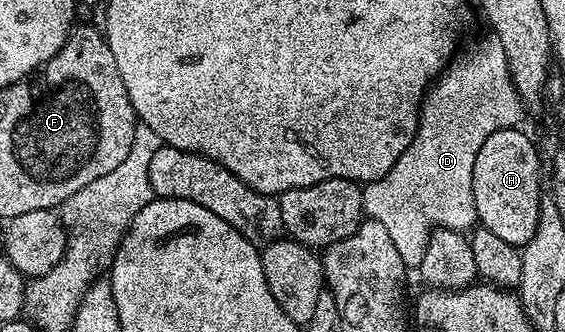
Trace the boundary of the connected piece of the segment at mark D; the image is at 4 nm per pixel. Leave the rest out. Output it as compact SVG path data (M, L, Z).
M486 37L482 43L477 43L473 51L465 56L454 58L449 66L437 76L435 82L425 92L417 117L417 132L411 145L387 169L381 179L364 184L361 200L365 206L364 214L368 218L379 221L383 229L395 241L395 250L403 257L406 268L420 268L423 253L427 253L429 236L439 227L452 231L468 232L477 223L477 210L471 177L475 173L475 153L499 129L517 127L520 124L523 104L518 95L513 78L509 76L507 61L503 49L492 38Z

